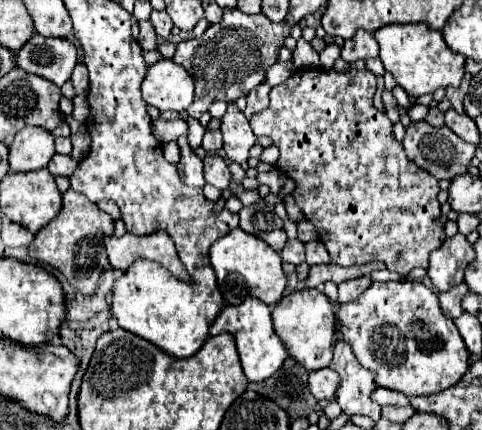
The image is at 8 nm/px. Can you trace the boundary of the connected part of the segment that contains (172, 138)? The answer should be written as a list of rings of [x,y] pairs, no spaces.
[[[158,118],[152,126],[152,134],[158,138],[158,142],[166,144],[166,142],[176,142],[180,136],[186,134],[186,122],[176,118],[176,120],[162,120]]]

